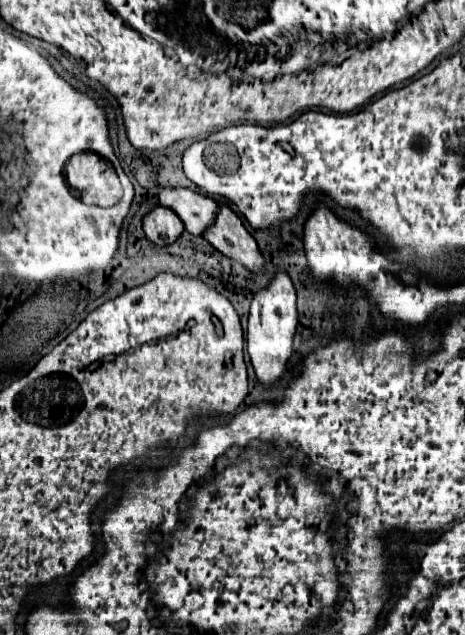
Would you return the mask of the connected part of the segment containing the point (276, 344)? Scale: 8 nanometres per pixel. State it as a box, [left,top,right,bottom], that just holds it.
[246,272,298,386]

